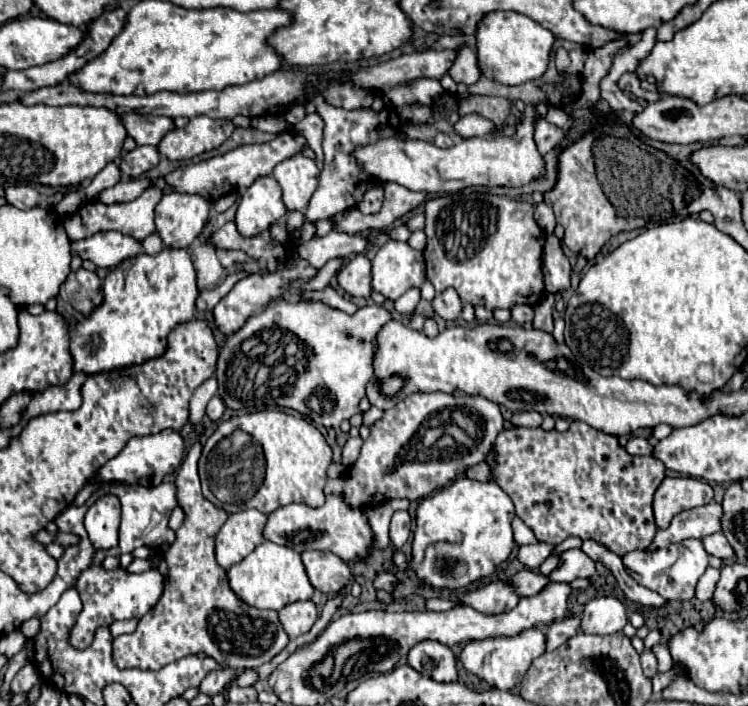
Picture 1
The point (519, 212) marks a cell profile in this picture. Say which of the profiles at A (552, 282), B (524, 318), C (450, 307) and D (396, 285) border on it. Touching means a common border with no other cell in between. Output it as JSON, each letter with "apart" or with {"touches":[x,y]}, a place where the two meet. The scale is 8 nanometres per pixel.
{"A":{"touches":[541,265]},"B":{"touches":[522,303]},"C":{"touches":[454,290]},"D":{"touches":[425,265]}}

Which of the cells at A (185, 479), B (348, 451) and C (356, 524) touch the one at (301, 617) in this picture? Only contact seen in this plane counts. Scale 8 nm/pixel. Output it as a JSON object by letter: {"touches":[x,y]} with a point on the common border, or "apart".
{"A":{"touches":[282,626]},"B":"apart","C":"apart"}

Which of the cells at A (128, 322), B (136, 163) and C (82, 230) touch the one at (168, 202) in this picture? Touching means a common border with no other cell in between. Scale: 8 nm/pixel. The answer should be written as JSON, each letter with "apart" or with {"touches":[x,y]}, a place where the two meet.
{"A":{"touches":[178,248]},"B":"apart","C":{"touches":[154,213]}}

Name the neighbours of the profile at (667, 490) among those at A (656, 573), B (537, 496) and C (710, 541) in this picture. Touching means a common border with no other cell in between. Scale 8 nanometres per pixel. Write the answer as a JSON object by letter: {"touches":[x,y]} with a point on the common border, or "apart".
{"A":"apart","B":{"touches":[652,503]},"C":"apart"}

